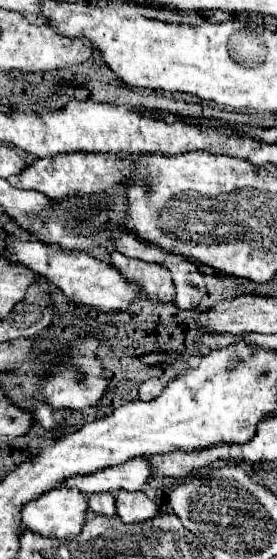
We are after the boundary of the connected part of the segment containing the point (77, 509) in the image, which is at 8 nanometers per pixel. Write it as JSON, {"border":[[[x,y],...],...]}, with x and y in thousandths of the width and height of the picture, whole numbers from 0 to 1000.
{"border":[[[195,873],[79,909],[79,934],[101,948],[159,959],[260,962],[310,937],[310,884],[260,873]]]}

